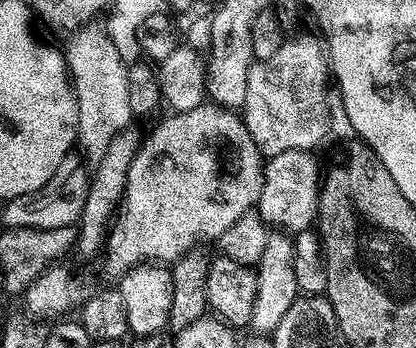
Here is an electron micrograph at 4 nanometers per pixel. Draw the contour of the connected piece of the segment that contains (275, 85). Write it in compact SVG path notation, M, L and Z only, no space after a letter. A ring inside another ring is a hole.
M311 34L288 37L269 60L256 61L247 73L241 117L264 156L286 150L314 151L327 134L329 59L324 43L316 38Z

